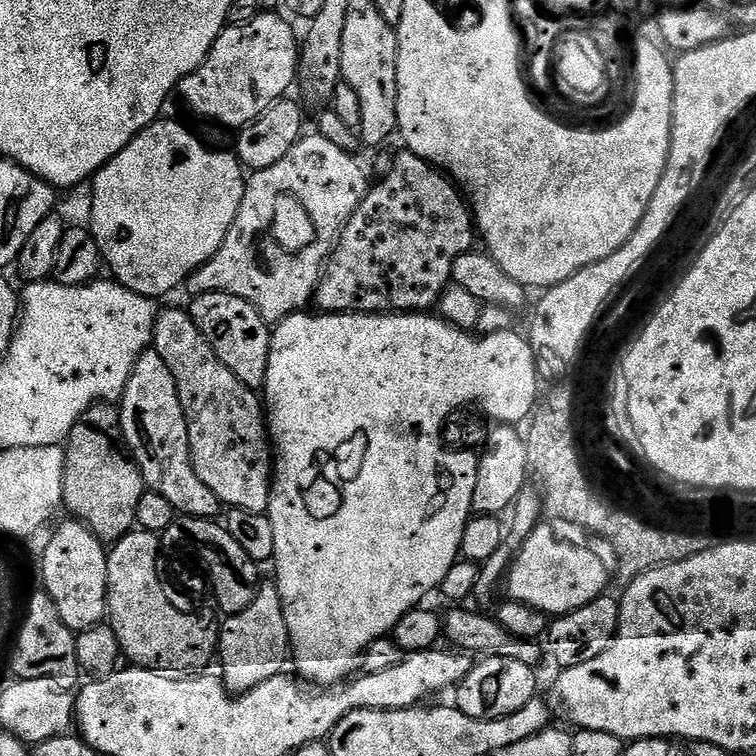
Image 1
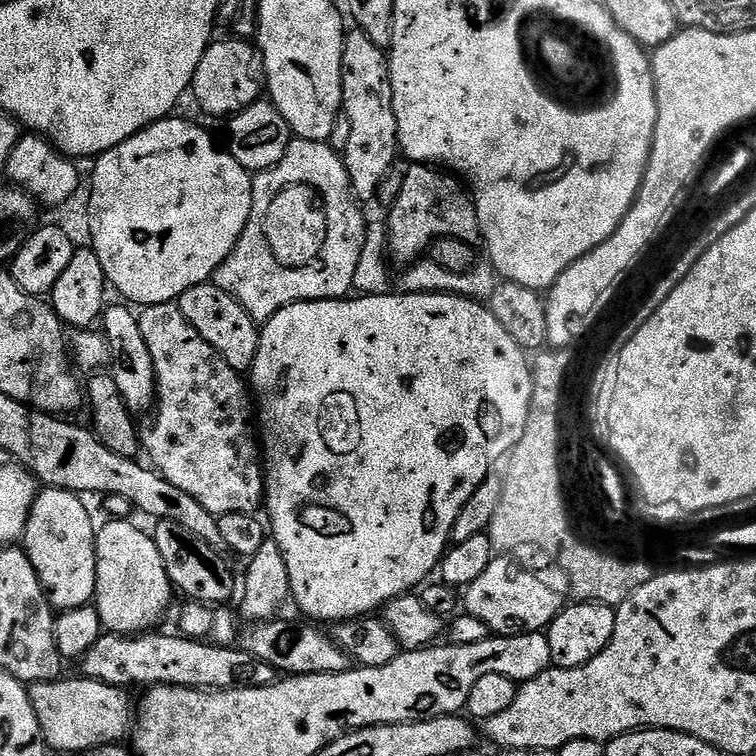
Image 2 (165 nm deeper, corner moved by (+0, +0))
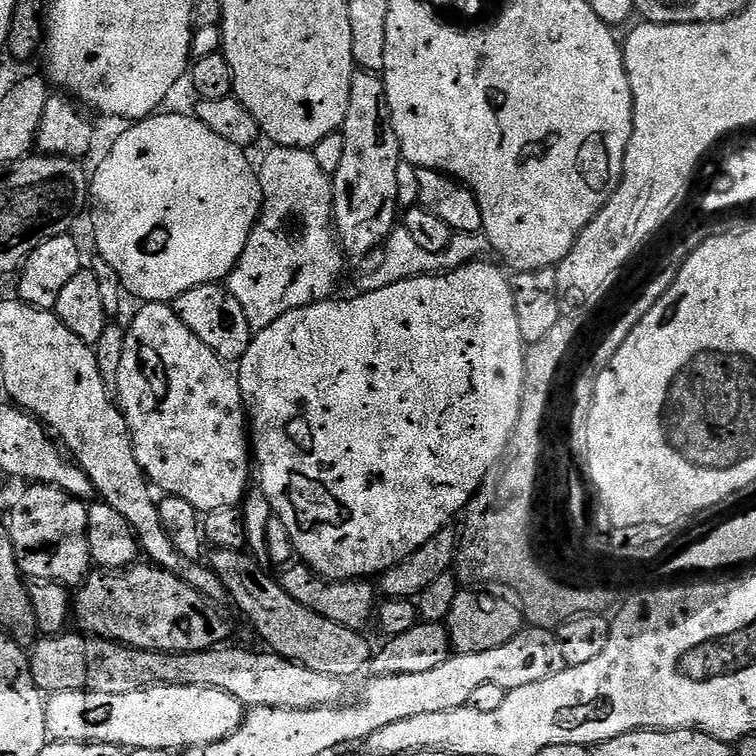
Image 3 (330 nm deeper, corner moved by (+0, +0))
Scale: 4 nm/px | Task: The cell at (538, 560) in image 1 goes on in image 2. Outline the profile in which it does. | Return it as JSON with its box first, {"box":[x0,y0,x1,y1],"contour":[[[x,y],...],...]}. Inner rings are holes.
{"box":[462,554,562,636],"contour":[[[504,554],[493,558],[478,582],[469,584],[462,596],[463,611],[478,618],[478,622],[486,622],[489,633],[498,636],[544,632],[561,607],[562,601],[554,589],[547,588],[534,573],[527,572]]]}

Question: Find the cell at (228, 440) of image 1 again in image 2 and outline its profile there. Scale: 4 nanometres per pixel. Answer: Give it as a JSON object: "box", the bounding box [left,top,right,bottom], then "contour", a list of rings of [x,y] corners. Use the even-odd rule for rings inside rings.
{"box":[139,303,266,518],"contour":[[[179,303],[150,304],[139,313],[142,326],[142,338],[146,338],[146,346],[150,346],[150,358],[154,358],[154,374],[156,375],[156,417],[152,425],[142,432],[142,448],[152,461],[151,467],[166,478],[166,482],[174,482],[178,490],[190,494],[210,514],[217,518],[235,512],[257,511],[256,507],[266,500],[262,467],[262,448],[258,443],[258,432],[254,427],[254,400],[250,395],[249,385],[245,377],[220,357],[186,322],[186,314],[182,314]]]}

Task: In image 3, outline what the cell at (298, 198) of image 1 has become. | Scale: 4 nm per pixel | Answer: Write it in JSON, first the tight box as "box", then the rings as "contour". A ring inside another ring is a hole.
{"box":[226,146,346,330],"contour":[[[272,146],[269,149],[264,161],[258,164],[264,205],[260,208],[260,216],[246,242],[246,250],[242,250],[226,281],[228,292],[238,298],[246,313],[246,322],[250,322],[254,330],[270,326],[270,322],[282,318],[282,314],[290,310],[329,299],[335,293],[332,291],[344,272],[346,261],[346,253],[340,247],[332,218],[332,181],[322,166],[318,166],[314,154],[307,148]]]}

